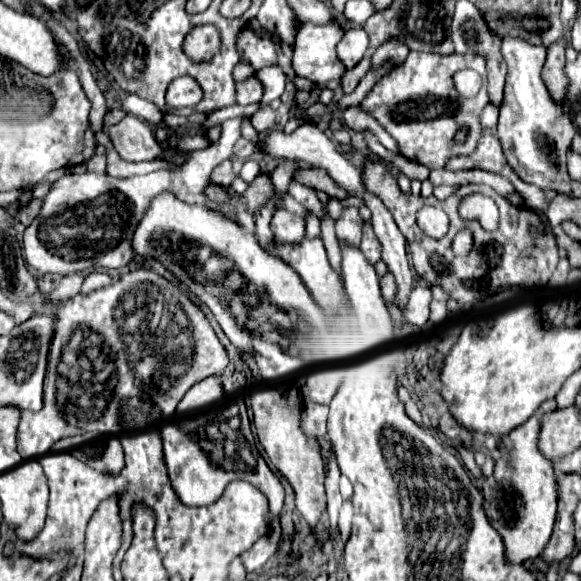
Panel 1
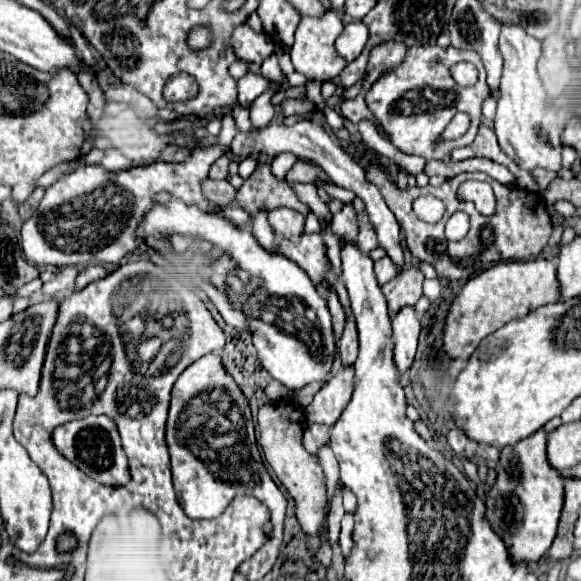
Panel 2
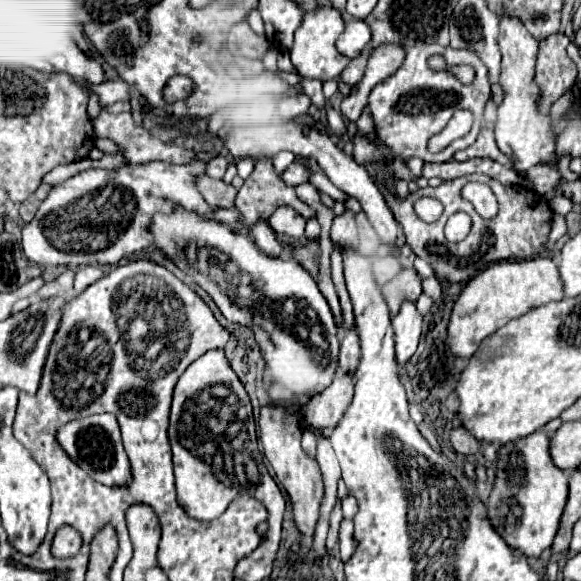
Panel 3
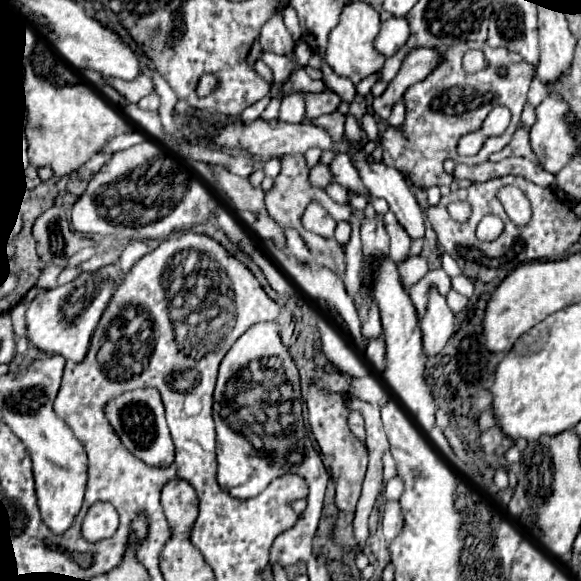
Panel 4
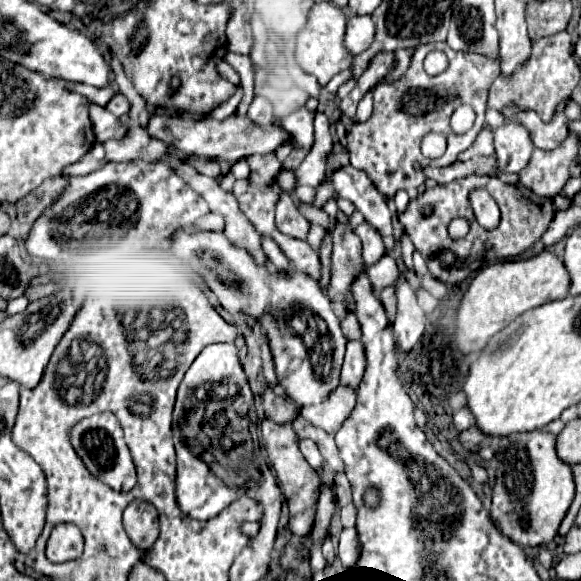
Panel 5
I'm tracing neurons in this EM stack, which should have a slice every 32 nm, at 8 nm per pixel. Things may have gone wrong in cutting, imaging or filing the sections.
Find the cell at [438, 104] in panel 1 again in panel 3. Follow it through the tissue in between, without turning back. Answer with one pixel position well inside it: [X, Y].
[413, 105]

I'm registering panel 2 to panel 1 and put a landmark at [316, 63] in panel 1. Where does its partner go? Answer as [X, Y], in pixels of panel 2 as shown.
[315, 59]

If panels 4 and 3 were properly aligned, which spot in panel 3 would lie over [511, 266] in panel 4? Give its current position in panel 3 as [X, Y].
[479, 266]

